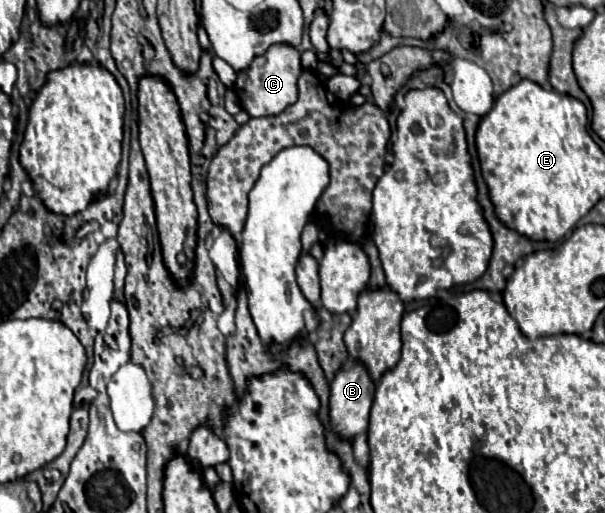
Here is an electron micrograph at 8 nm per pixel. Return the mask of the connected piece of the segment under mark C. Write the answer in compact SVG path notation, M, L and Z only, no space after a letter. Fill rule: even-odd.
M272 44L262 56L256 56L250 68L238 72L234 84L240 106L250 116L278 116L298 100L298 78L302 74L300 52L290 44Z

